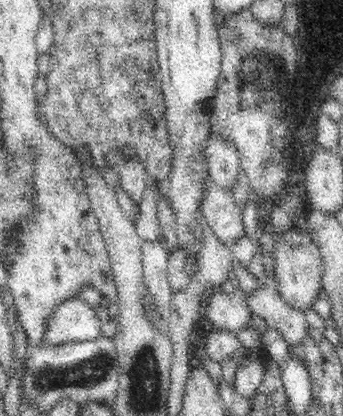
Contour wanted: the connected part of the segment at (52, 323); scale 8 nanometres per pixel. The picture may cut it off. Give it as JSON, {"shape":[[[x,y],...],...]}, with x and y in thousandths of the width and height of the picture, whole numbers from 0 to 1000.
{"shape":[[[230,716],[178,728],[140,769],[125,810],[131,829],[274,820],[297,808],[300,776],[271,736]]]}

